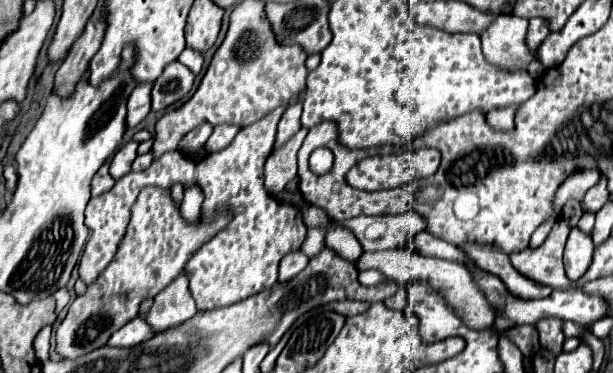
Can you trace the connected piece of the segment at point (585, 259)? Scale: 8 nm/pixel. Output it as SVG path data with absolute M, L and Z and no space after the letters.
M574 227L570 231L570 237L564 249L564 269L570 281L578 281L588 271L592 263L592 253L594 253L592 237Z

